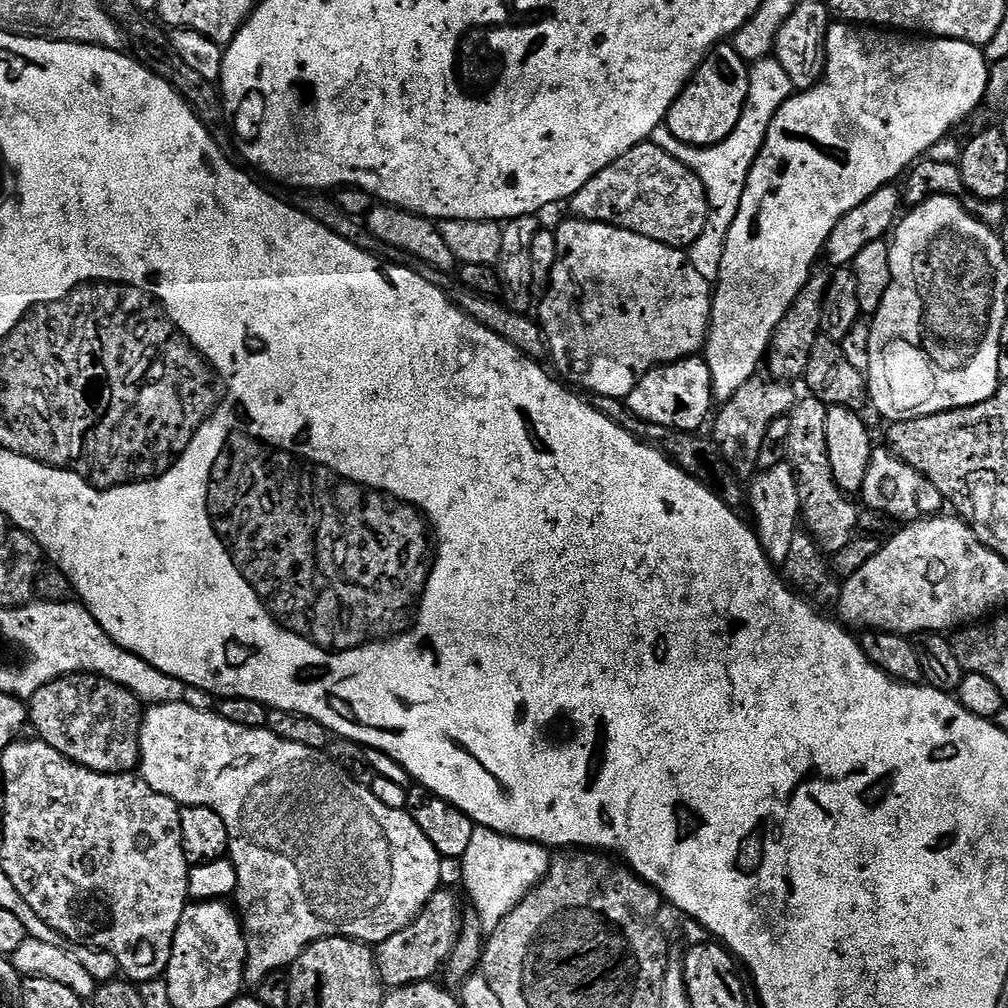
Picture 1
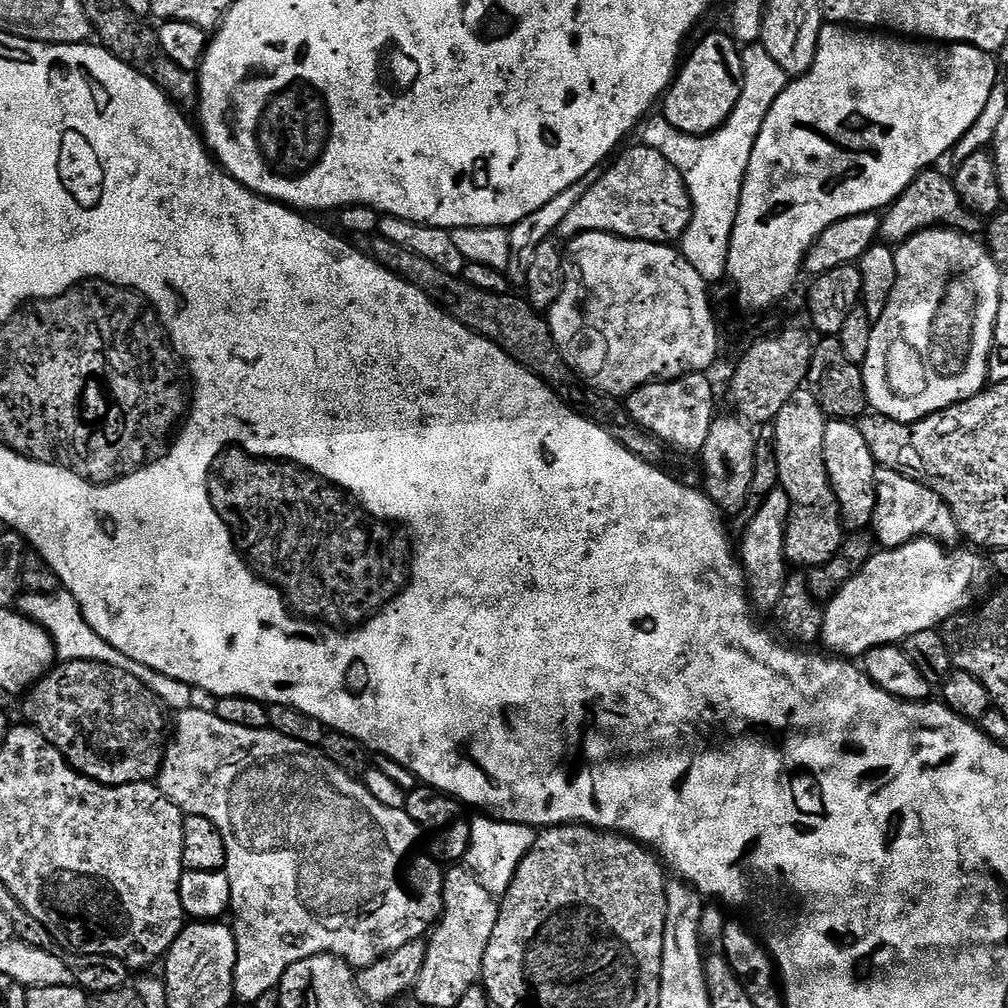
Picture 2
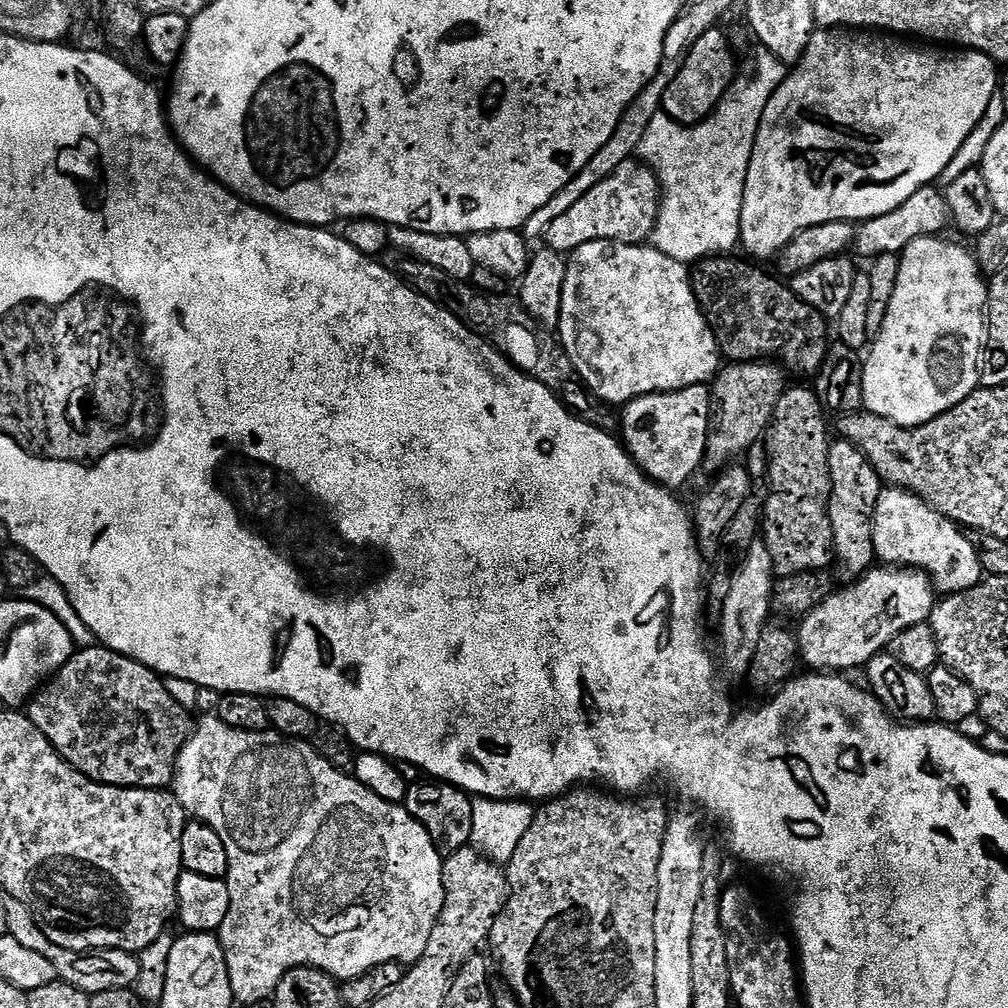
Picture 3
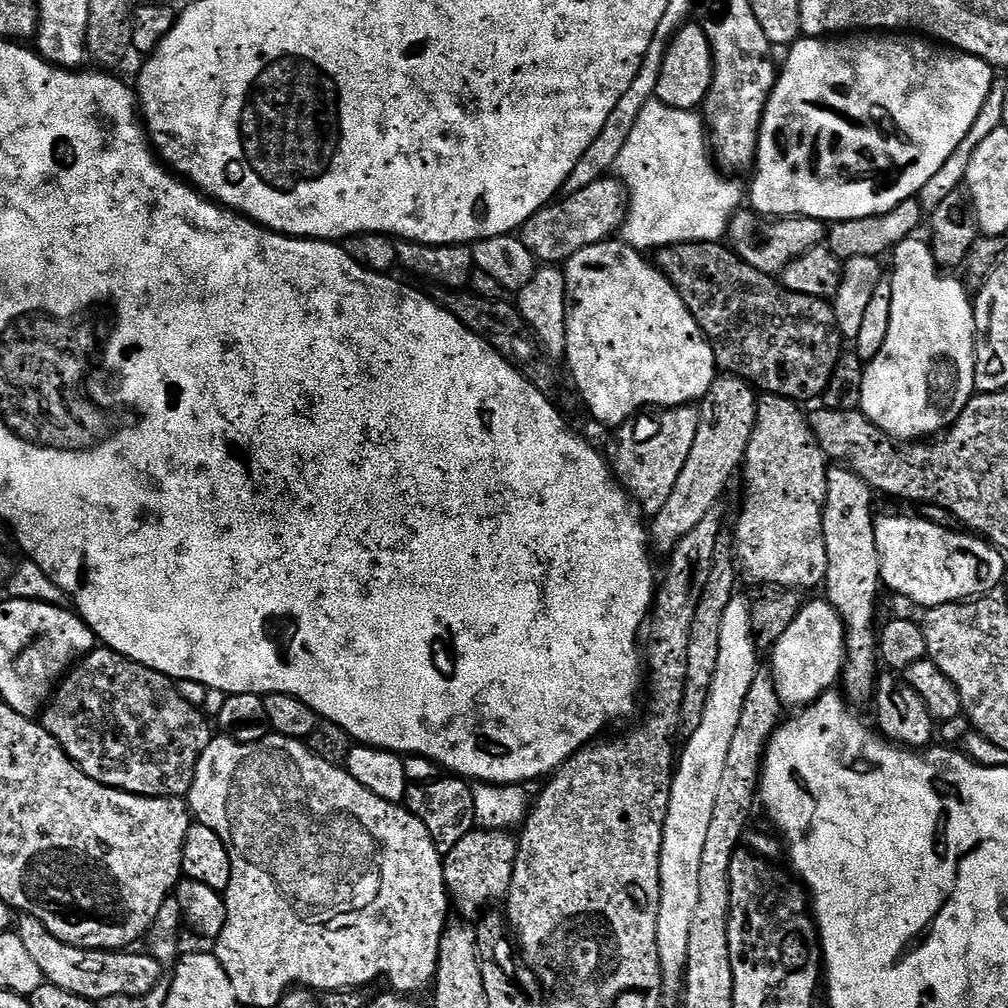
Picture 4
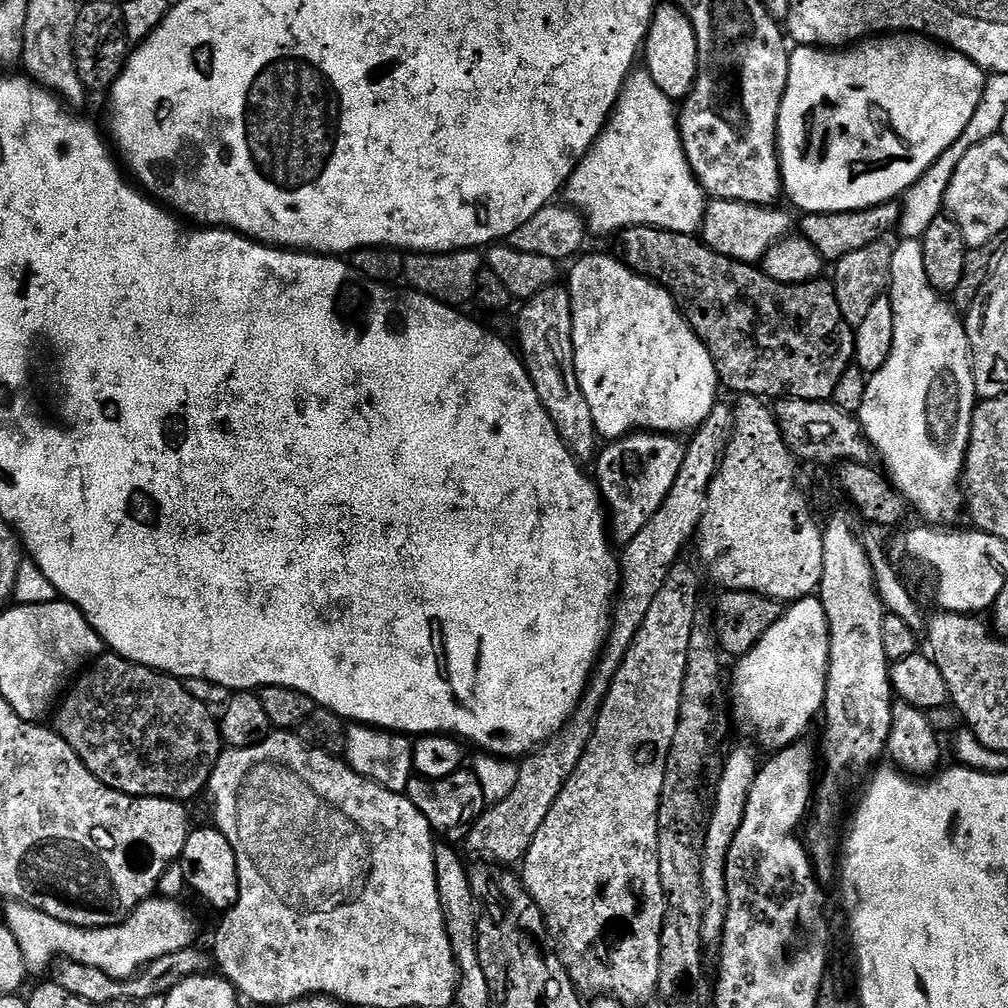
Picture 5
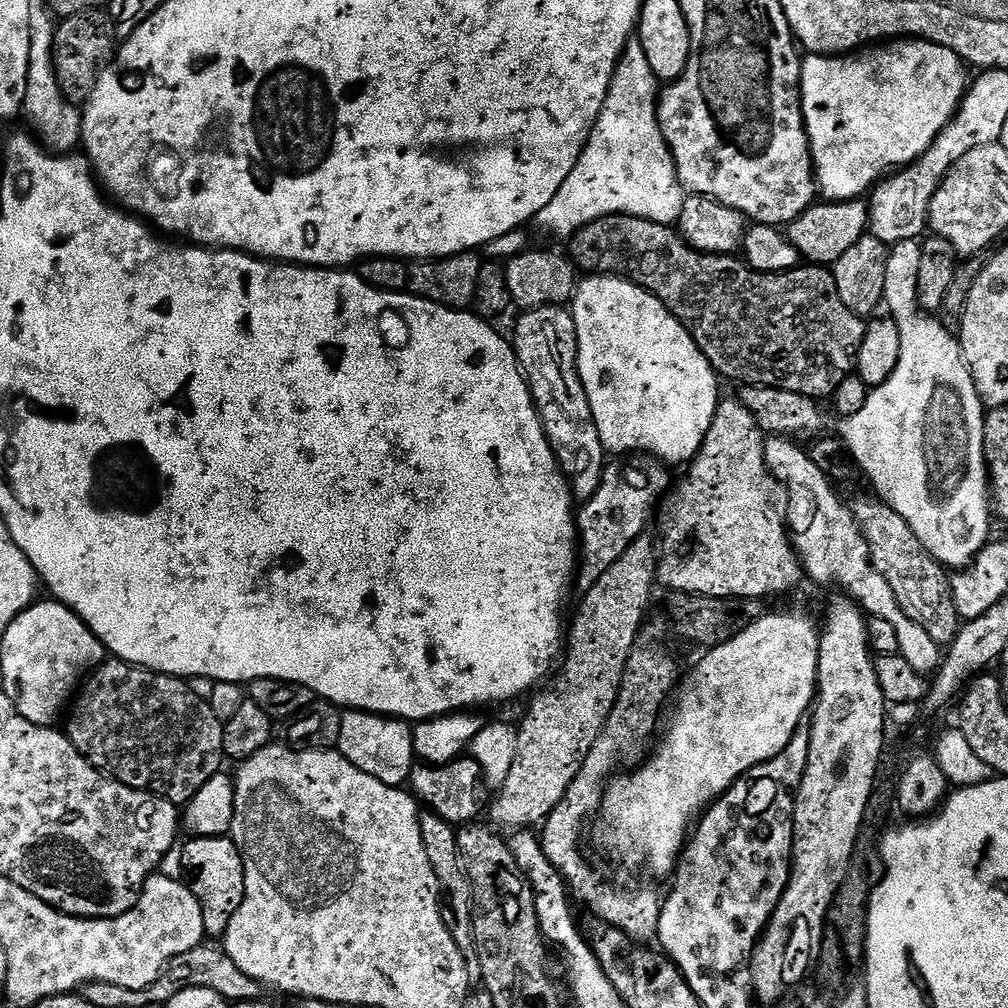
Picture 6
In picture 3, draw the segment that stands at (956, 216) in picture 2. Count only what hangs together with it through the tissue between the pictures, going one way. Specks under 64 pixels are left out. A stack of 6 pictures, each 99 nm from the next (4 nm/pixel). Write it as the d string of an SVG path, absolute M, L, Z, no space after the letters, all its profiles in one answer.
M929 186L910 194L910 198L906 198L906 202L898 206L898 210L863 221L856 230L854 252L865 256L865 261L868 262L886 254L900 256L906 246L910 246L910 242L923 236L940 236L947 233L944 232L947 228L950 228L950 217L944 193L939 187Z

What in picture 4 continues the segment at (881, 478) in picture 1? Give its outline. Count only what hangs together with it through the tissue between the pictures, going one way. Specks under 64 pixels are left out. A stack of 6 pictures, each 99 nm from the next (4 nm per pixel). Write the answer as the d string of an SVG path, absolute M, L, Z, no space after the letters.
M880 516L876 521L876 529L874 530L874 542L878 542L878 558L880 559L880 579L883 587L888 588L892 592L897 592L900 596L905 596L908 600L913 600L916 604L921 604L921 609L937 608L943 604L959 604L965 600L973 599L977 596L984 596L988 592L992 592L995 588L1001 587L1004 580L1004 560L1005 553L999 548L988 543L987 540L976 534L969 534L967 531L951 532L948 528L943 528L940 524L935 524L932 520L919 520L916 516Z

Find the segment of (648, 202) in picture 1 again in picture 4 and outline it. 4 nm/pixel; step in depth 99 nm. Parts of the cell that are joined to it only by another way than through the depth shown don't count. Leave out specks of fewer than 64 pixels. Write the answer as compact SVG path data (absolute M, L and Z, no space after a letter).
M605 178L540 208L518 229L520 241L541 265L563 266L578 250L615 237L628 219L630 197L616 178Z

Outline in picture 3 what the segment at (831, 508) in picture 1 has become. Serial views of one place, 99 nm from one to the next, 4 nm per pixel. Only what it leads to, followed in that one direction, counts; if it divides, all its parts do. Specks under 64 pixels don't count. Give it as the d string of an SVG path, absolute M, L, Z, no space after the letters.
M789 387L784 391L766 433L768 501L764 503L762 539L770 550L772 571L777 577L818 572L827 569L834 560L828 513L832 489L828 465L829 417L819 395L808 388Z

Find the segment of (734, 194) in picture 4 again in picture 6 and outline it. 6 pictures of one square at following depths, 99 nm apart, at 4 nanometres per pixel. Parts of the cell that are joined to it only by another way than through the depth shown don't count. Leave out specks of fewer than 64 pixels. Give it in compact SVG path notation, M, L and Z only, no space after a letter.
M633 38L620 54L598 122L574 170L570 170L570 178L536 216L535 227L545 228L552 236L571 238L582 226L603 216L637 216L669 226L679 221L686 193L660 129L657 99L656 75L650 70L646 50Z

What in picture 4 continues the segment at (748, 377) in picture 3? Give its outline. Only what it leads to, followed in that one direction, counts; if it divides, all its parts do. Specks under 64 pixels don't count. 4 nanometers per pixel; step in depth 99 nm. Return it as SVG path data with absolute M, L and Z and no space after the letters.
M727 374L717 375L710 390L699 401L700 421L698 435L694 437L694 446L686 457L686 466L666 498L666 506L650 520L650 544L657 553L670 554L721 503L724 491L732 479L737 479L744 463L746 446L750 446L750 434L754 434L756 415L758 414L758 392L747 381Z

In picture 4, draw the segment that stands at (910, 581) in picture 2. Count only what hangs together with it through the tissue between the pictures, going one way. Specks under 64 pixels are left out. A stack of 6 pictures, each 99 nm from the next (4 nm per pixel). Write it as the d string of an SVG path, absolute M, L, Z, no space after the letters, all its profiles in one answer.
M809 599L805 603L798 618L790 622L790 630L786 630L782 638L778 638L770 652L772 655L770 667L776 678L780 703L787 707L789 704L792 710L812 704L825 692L835 689L844 670L846 655L844 621L832 609L827 599L819 599Z

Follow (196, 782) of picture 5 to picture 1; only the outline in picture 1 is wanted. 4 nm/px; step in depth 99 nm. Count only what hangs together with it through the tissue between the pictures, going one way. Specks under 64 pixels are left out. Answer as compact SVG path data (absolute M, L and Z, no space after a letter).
M78 672L42 686L27 705L30 728L36 731L33 733L58 750L58 754L108 776L137 771L142 703L126 686L94 673Z

